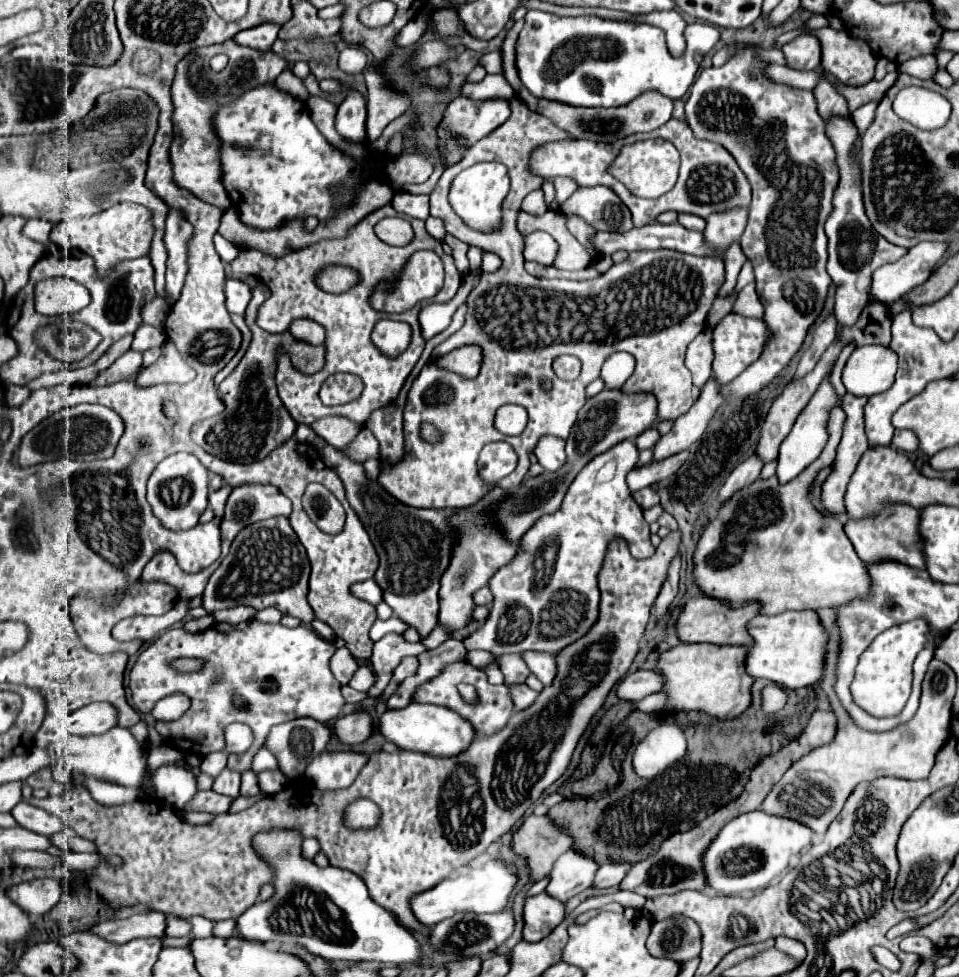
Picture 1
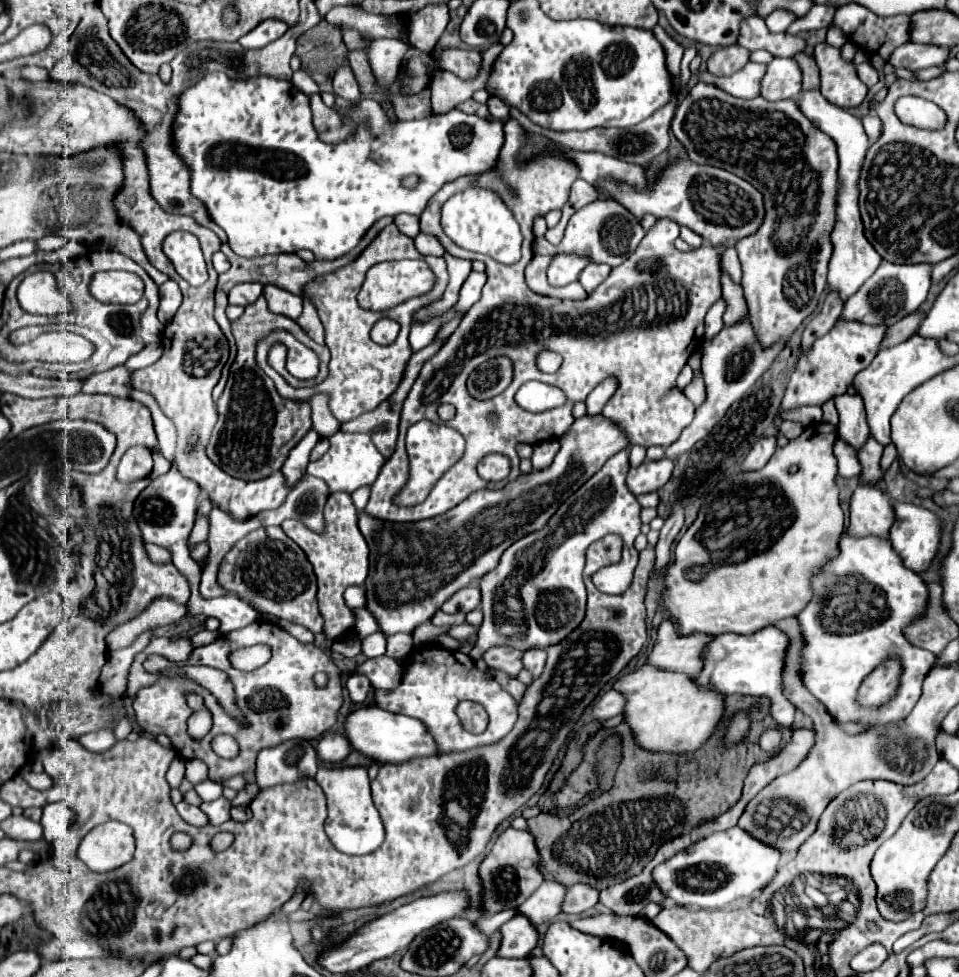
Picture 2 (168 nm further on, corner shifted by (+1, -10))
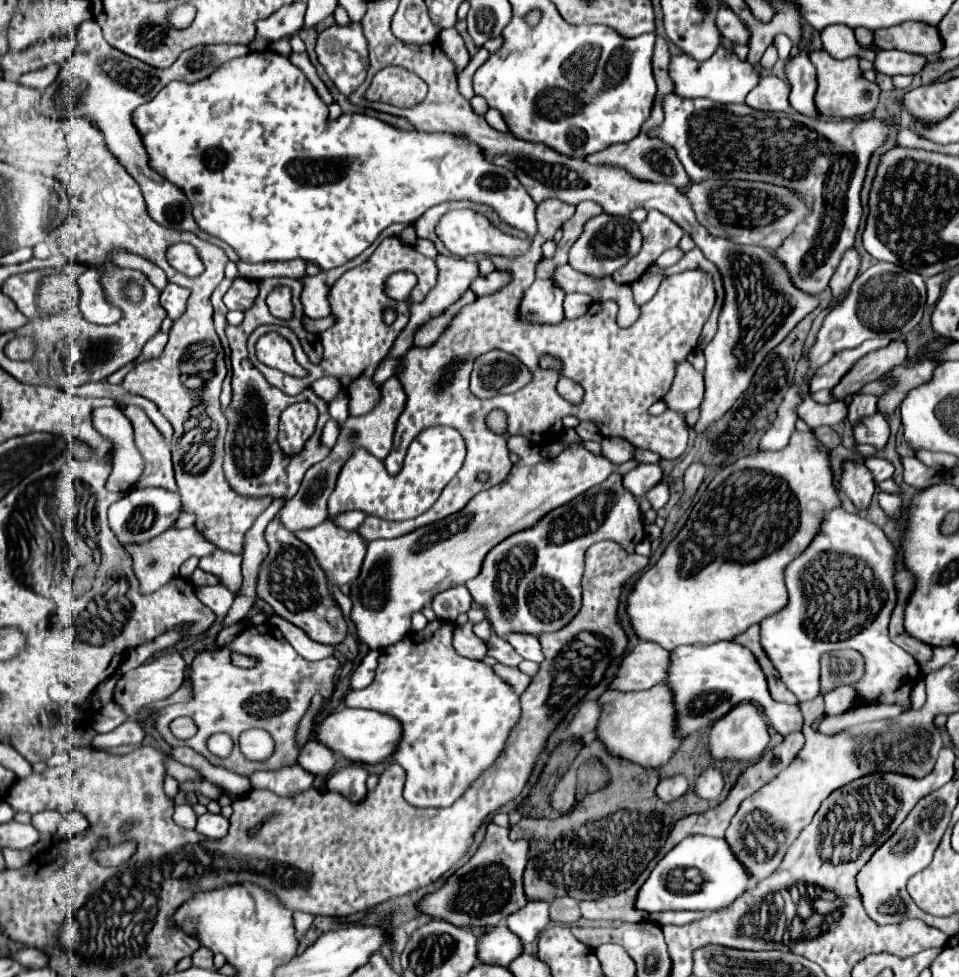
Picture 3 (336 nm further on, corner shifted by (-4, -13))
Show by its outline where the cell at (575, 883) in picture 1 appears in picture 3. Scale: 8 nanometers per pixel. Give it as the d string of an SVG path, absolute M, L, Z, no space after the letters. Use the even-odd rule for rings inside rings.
M529 901L523 909L507 917L507 927L519 937L523 945L531 943L549 923L549 905L543 901Z

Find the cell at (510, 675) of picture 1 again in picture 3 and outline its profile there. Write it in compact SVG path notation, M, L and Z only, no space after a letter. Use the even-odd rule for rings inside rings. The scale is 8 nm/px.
M491 635L491 639L487 641L487 655L495 657L499 663L511 665L511 667L517 667L523 661L523 657L519 657L519 653L515 653L515 649L499 635Z

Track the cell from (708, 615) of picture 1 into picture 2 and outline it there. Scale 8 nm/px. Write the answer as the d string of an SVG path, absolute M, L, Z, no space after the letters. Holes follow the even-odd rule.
M666 618L662 620L660 628L658 628L658 640L654 644L654 650L648 658L648 664L654 664L658 668L664 668L664 670L670 670L670 672L684 672L684 674L698 674L698 670L702 670L702 650L706 646L706 642L710 642L710 638L714 636L708 636L708 634L678 634L678 624L672 620L672 618Z

